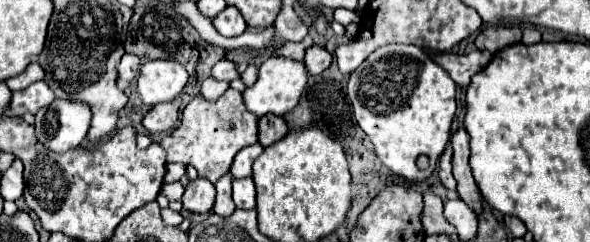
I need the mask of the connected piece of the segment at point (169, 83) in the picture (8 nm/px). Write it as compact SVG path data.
M148 61L140 69L138 91L146 105L172 101L180 95L188 81L188 73L178 61Z

